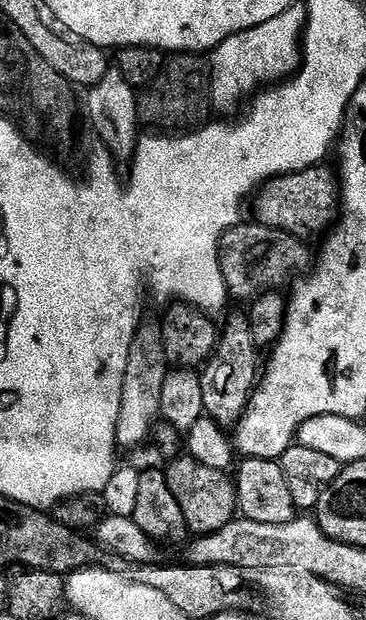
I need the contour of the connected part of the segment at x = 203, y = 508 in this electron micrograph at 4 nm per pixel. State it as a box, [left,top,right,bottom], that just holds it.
[166,454,237,537]

